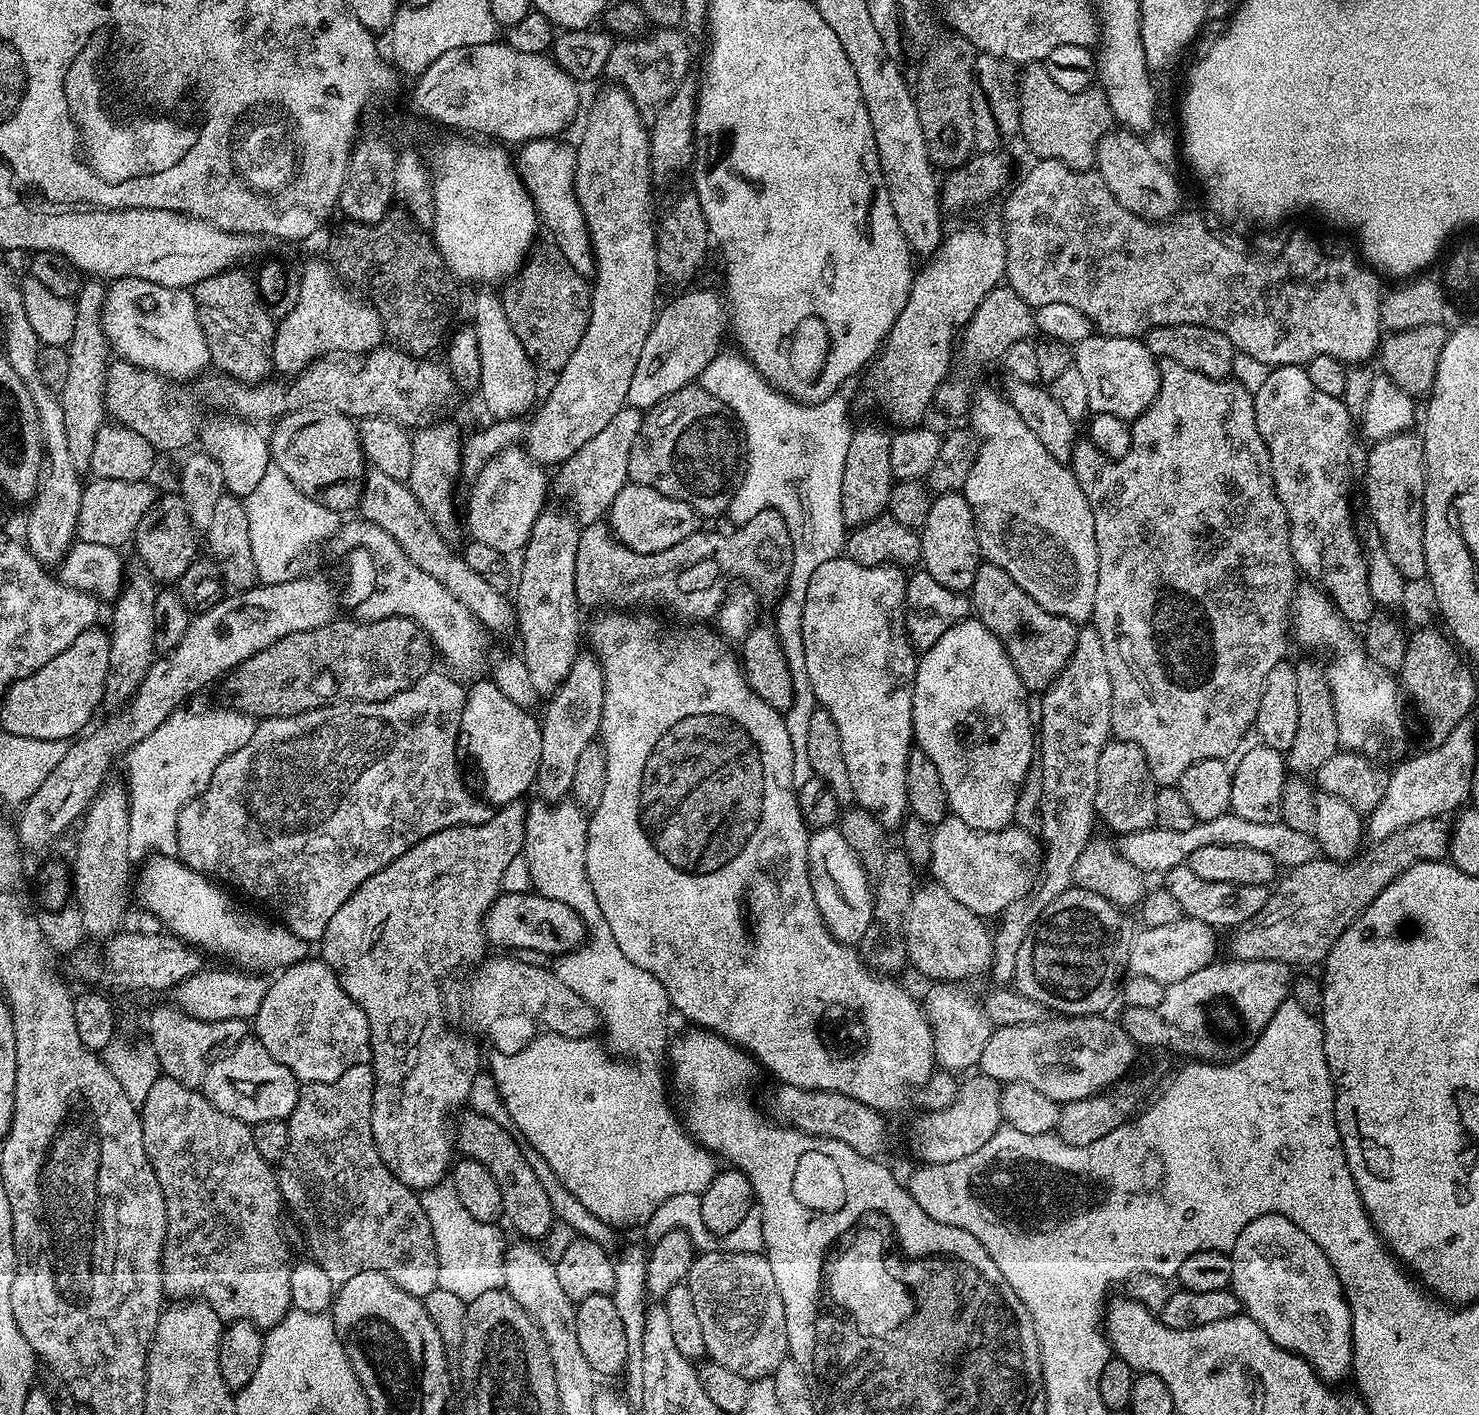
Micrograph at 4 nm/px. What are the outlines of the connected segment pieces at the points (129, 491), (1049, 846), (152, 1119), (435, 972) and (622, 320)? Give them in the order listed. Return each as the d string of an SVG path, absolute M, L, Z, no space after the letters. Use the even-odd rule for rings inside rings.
M92 478L89 481L83 485L82 506L78 506L76 540L123 549L123 544L135 537L142 518L156 503L158 492L151 488L148 480L126 482L118 478Z
M1084 626L1076 633L1076 645L1074 646L1074 654L1070 654L1070 662L1062 670L1059 678L1048 687L1048 691L1039 697L1040 712L1038 708L1038 767L1042 770L1042 802L1040 803L1040 827L1038 829L1039 839L1042 841L1042 859L1038 865L1038 875L1028 885L1028 892L1022 894L1022 898L1018 898L1014 902L1010 902L1010 906L998 917L1000 925L994 928L992 937L992 967L991 975L996 975L998 981L1008 982L1016 975L1016 963L1018 962L1018 946L1022 946L1022 942L1026 938L1026 934L1034 926L1036 919L1046 910L1046 906L1050 906L1050 902L1054 902L1054 898L1058 898L1058 894L1062 894L1068 888L1073 887L1072 883L1072 867L1074 862L1078 862L1078 854L1082 854L1082 850L1088 845L1089 840L1093 837L1092 823L1097 823L1096 803L1094 802L1094 794L1098 790L1098 754L1102 754L1105 744L1108 743L1112 736L1112 723L1110 722L1110 706L1112 705L1112 687L1110 686L1110 670L1106 670L1106 653L1102 650L1102 638L1098 638L1098 630L1095 626Z
M161 1074L154 1082L154 1086L150 1086L150 1094L146 1094L146 1102L139 1105L139 1109L142 1122L142 1146L158 1178L158 1186L162 1186L162 1198L166 1198L166 1242L162 1246L162 1286L165 1297L176 1302L199 1298L207 1302L214 1310L214 1314L218 1314L218 1318L222 1321L245 1320L261 1330L273 1328L275 1324L282 1322L284 1316L293 1311L290 1298L290 1270L293 1261L288 1260L288 1244L280 1233L282 1201L277 1169L268 1164L266 1158L262 1158L262 1154L258 1154L254 1146L254 1134L249 1125L243 1124L238 1118L230 1118L230 1114L222 1114L222 1110L218 1110L204 1097L203 1091L182 1086L174 1082L174 1078Z
M518 799L513 804L499 805L493 811L492 816L481 824L459 824L446 830L438 830L430 834L430 838L422 838L406 854L394 858L390 866L378 870L330 918L330 922L324 931L324 939L319 941L319 955L325 964L330 966L330 970L338 978L342 990L362 1006L366 1014L366 1022L370 1026L370 1046L372 1047L372 1059L370 1061L374 1070L374 1098L372 1099L372 1133L378 1154L382 1162L388 1169L398 1177L407 1188L413 1190L425 1190L434 1187L445 1179L450 1165L454 1160L454 1136L450 1131L450 1121L453 1119L452 1112L459 1113L465 1107L464 1103L468 1100L468 1095L472 1092L472 1087L476 1084L476 1075L480 1072L480 1052L476 1049L476 1044L472 1040L467 1040L464 1036L459 1036L454 1029L448 1028L448 1020L444 1017L444 1000L440 997L440 979L448 976L451 972L456 972L459 968L471 969L473 966L485 959L486 941L484 939L484 918L488 915L490 906L496 901L496 897L501 895L502 873L506 871L506 865L521 855L524 851L524 838L526 836L526 814L528 813L525 801Z
M607 87L596 96L584 120L584 133L578 139L576 149L576 197L590 230L590 242L596 259L596 271L590 284L590 322L586 326L586 334L582 334L578 350L570 354L570 362L566 362L566 366L555 377L556 385L549 390L544 405L542 400L531 417L533 420L527 421L522 444L528 455L541 466L559 466L569 460L610 422L610 418L614 418L614 414L618 414L618 410L625 408L630 394L630 381L638 367L638 357L642 355L642 346L646 346L646 338L658 311L656 291L662 285L662 277L656 261L657 225L654 216L652 220L654 173L650 128L625 88Z

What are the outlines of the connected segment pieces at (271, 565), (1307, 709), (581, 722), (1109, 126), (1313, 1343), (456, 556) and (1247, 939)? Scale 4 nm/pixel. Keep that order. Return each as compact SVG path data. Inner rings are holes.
M269 463L266 474L262 474L262 482L258 482L243 501L246 522L250 522L250 550L254 550L256 578L261 585L300 578L312 548L327 545L342 527L341 513L302 494L274 463Z
M1316 660L1295 661L1298 674L1298 731L1294 746L1286 753L1286 764L1293 773L1314 774L1340 748L1338 722L1334 718L1334 702L1323 663Z
M581 651L574 658L574 666L570 666L570 674L566 674L566 678L562 682L562 686L558 686L551 696L547 697L546 704L548 709L545 710L544 716L540 720L540 729L542 730L542 758L538 758L538 774L536 775L535 791L540 791L539 799L544 802L559 802L569 795L572 791L572 783L574 782L574 773L578 758L582 754L582 750L586 750L588 744L593 743L599 737L600 723L602 722L602 698L604 697L604 675L600 669L600 661L596 659L591 651Z
M1033 62L1018 76L1020 82L1020 136L1036 160L1057 160L1079 172L1096 163L1096 147L1107 132L1113 131L1114 117L1103 88L1093 86L1078 94L1062 90L1046 74L1043 63Z
M1262 1214L1238 1234L1238 1242L1230 1249L1232 1257L1232 1283L1230 1291L1240 1300L1240 1307L1247 1316L1278 1346L1286 1351L1300 1356L1312 1367L1313 1372L1325 1382L1340 1380L1352 1370L1352 1323L1350 1322L1350 1308L1344 1297L1344 1288L1340 1284L1334 1266L1322 1254L1322 1246L1301 1230L1294 1226L1290 1218L1282 1214Z
M375 470L369 471L362 485L358 512L363 519L377 524L382 531L390 534L390 538L394 538L394 542L402 546L410 562L426 570L430 578L442 582L442 586L446 586L446 590L450 590L450 594L454 594L454 598L458 598L458 602L462 602L462 606L466 606L466 610L470 610L470 614L476 617L476 621L484 625L485 629L495 634L517 627L513 601L509 597L507 600L501 589L490 586L486 578L470 570L459 551L452 552L451 546L444 541L447 539L436 529L430 514L422 510L418 498L414 498L405 481L386 478L386 474Z
M1440 818L1414 822L1368 846L1372 848L1365 847L1362 854L1347 863L1317 858L1287 869L1269 891L1266 906L1254 918L1231 929L1228 948L1232 952L1229 953L1238 960L1319 965L1327 960L1334 942L1338 942L1342 933L1394 878L1418 862L1443 860L1449 855L1450 828L1444 823Z

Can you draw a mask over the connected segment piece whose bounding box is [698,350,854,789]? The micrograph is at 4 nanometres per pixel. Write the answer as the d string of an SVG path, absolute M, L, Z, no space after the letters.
M721 350L715 358L702 370L698 381L718 402L722 402L735 415L744 431L746 445L746 463L744 477L730 502L726 520L730 525L739 526L750 521L754 514L773 508L785 519L792 539L792 565L789 580L784 586L779 599L775 601L776 620L774 627L776 637L782 646L782 654L786 654L786 666L790 668L790 678L794 682L794 702L783 713L786 722L786 734L790 734L790 750L794 754L792 767L792 786L797 789L812 777L810 754L806 754L807 731L810 730L810 717L818 707L814 686L810 686L810 674L806 674L806 646L802 646L802 606L806 606L806 586L810 586L810 578L822 566L822 562L835 560L844 552L846 525L842 518L842 470L846 470L846 450L850 450L850 438L854 431L848 425L848 400L844 394L828 396L817 404L802 404L792 400L771 384L739 351Z

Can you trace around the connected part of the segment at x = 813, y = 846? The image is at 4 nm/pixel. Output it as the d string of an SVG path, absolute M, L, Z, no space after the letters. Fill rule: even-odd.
M839 827L817 828L808 838L808 873L810 874L810 886L814 890L814 902L818 902L818 910L830 934L838 942L843 944L859 945L860 939L866 933L870 925L873 885L864 867L858 862L858 856L854 850L850 850L846 838L842 838Z

